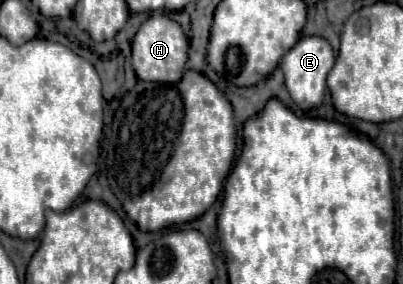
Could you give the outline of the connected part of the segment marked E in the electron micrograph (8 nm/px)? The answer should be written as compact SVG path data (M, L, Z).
M320 36L300 38L298 44L286 52L286 56L280 62L280 68L286 78L286 88L300 110L312 110L322 104L322 96L326 90L326 76L330 74L332 66L334 66L332 46L328 44L328 40Z

